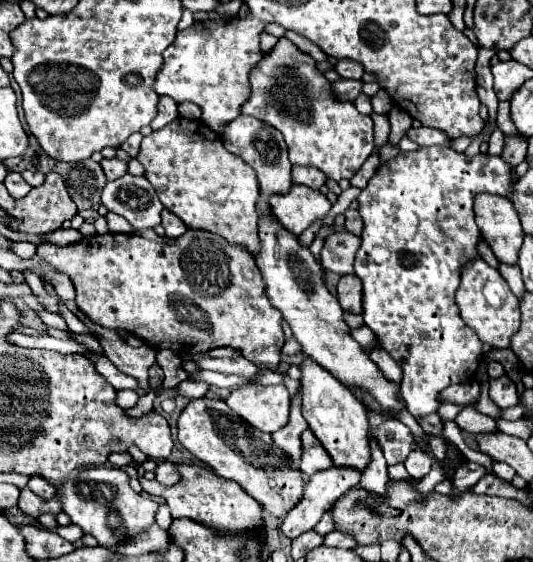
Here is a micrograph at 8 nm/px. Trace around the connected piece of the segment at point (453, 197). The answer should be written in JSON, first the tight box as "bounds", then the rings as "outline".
{"bounds":[355,147,511,417],"outline":[[[419,147],[417,151],[409,151],[409,153],[399,153],[397,157],[389,159],[387,163],[383,163],[377,173],[369,179],[367,187],[361,191],[361,195],[357,197],[359,201],[359,213],[363,217],[363,243],[357,251],[355,257],[355,275],[361,279],[363,283],[363,319],[365,325],[377,335],[379,345],[397,361],[397,365],[403,369],[403,381],[401,381],[401,395],[405,399],[405,407],[413,417],[425,417],[429,413],[437,411],[437,393],[443,391],[449,385],[455,383],[467,383],[473,381],[475,371],[481,363],[483,357],[483,343],[481,339],[473,333],[471,327],[467,327],[461,317],[459,317],[459,309],[455,305],[455,291],[459,287],[459,269],[461,265],[465,265],[469,259],[477,257],[477,243],[479,243],[479,227],[475,223],[475,215],[473,215],[473,195],[477,193],[493,193],[493,195],[509,195],[511,193],[511,167],[505,165],[501,161],[501,157],[489,157],[479,153],[477,157],[473,157],[471,161],[465,159],[463,153],[457,153],[453,149],[441,149],[441,147]]]}

